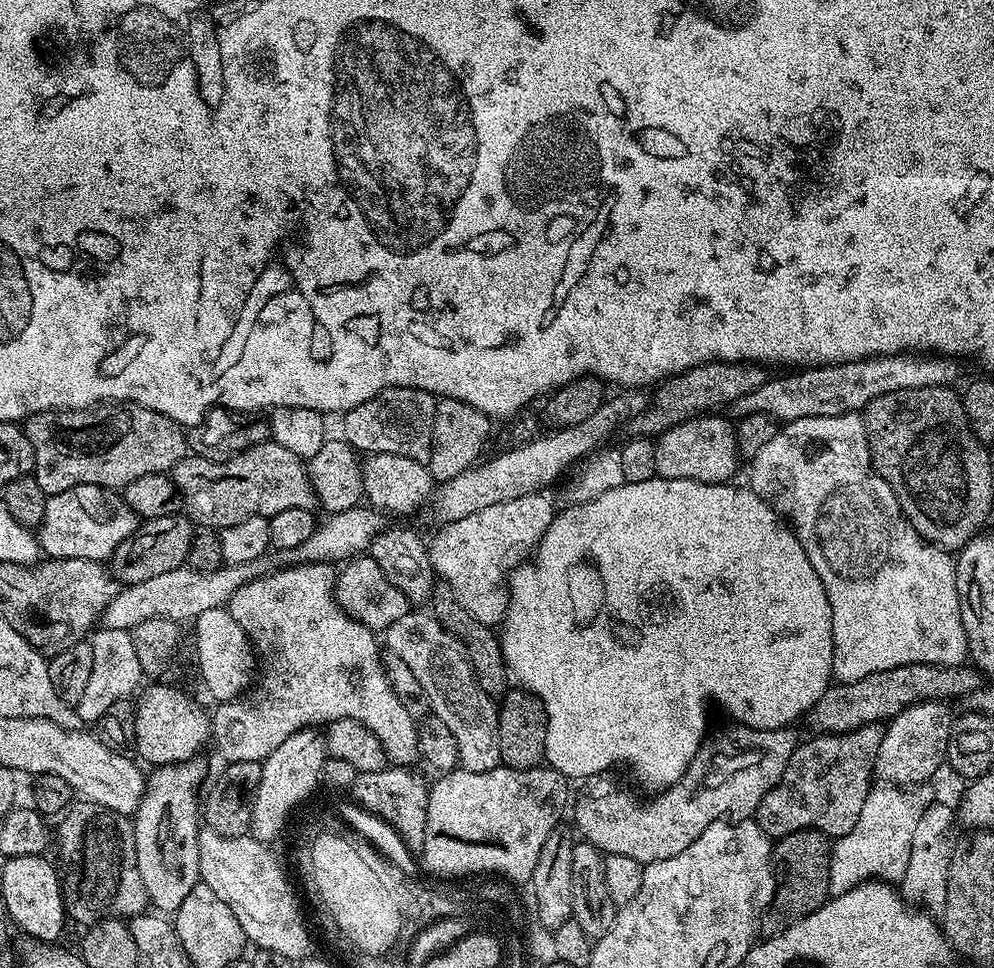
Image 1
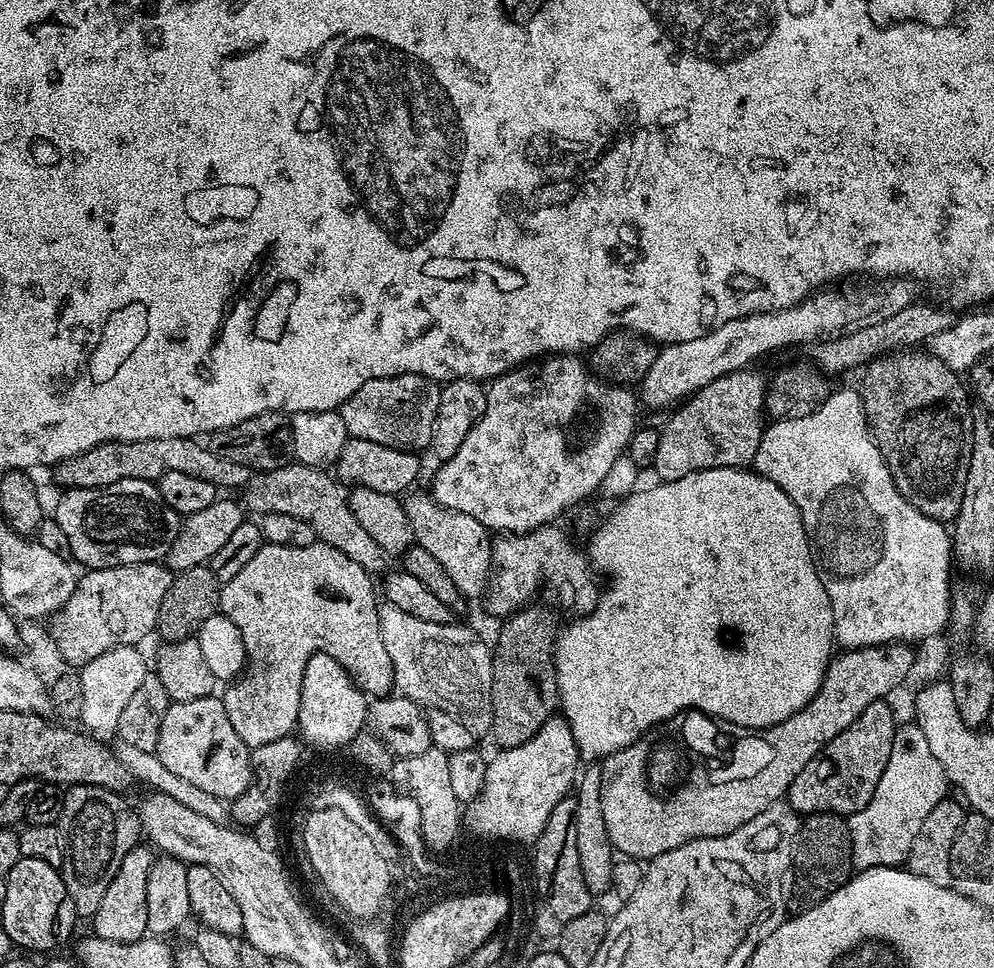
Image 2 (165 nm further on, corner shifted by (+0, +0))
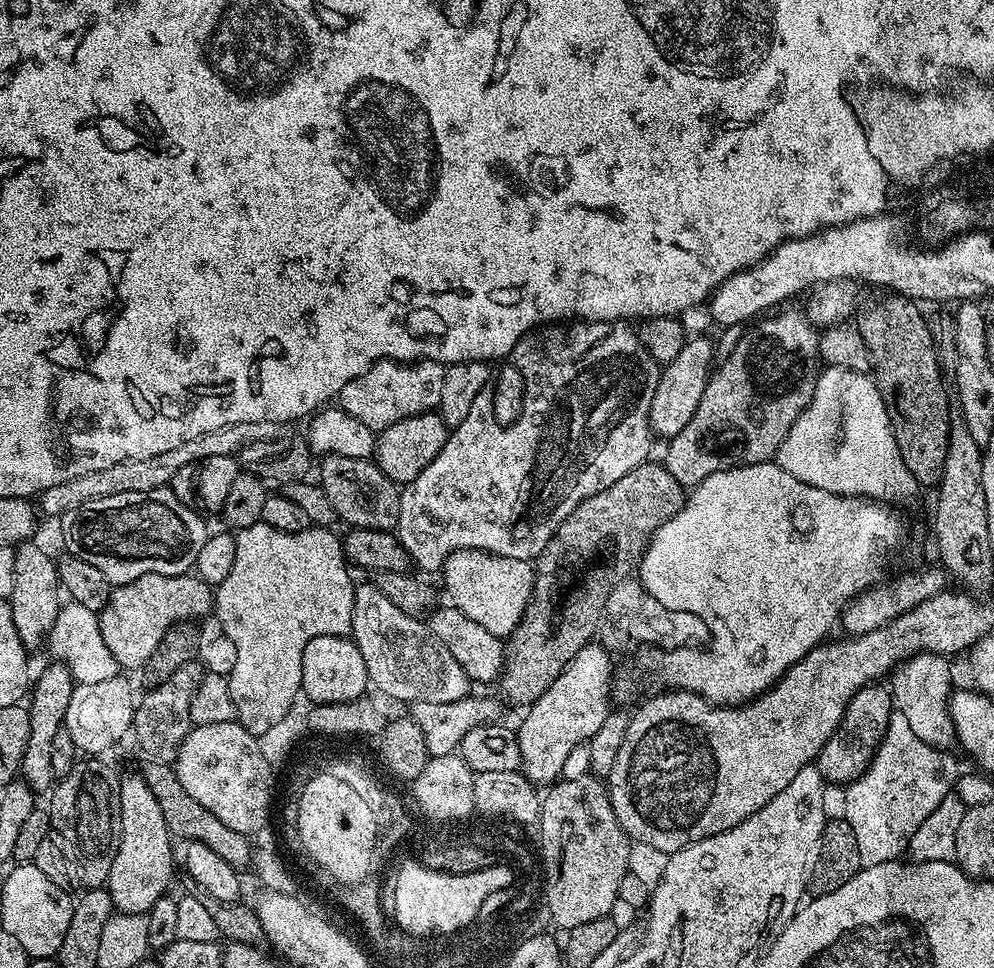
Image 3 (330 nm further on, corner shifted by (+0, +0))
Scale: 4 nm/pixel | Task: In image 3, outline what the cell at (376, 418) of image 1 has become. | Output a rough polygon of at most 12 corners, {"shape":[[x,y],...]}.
{"shape":[[378,360],[338,407],[379,434],[442,402],[445,365]]}

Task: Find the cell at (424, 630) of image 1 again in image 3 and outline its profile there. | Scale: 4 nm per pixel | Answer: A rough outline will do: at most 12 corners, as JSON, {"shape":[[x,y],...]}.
{"shape":[[375,583],[351,639],[392,700],[458,702],[462,666]]}

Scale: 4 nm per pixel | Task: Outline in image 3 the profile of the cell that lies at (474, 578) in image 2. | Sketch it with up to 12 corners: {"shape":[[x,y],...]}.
{"shape":[[482,550],[451,552],[451,607],[490,634],[518,626],[535,567]]}

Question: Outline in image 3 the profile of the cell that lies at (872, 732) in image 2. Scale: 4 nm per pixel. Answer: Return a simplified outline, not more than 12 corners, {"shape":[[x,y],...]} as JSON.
{"shape":[[880,682],[850,698],[814,767],[847,786],[886,734],[892,693]]}

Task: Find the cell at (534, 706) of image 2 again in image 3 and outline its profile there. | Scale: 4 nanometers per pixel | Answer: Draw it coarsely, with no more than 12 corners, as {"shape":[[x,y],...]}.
{"shape":[[663,463],[586,498],[534,561],[498,687],[531,706],[682,507]]}

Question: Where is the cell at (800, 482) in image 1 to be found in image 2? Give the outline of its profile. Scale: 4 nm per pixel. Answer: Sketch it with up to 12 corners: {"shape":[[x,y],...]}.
{"shape":[[844,388],[772,420],[841,649],[952,619],[949,529]]}

